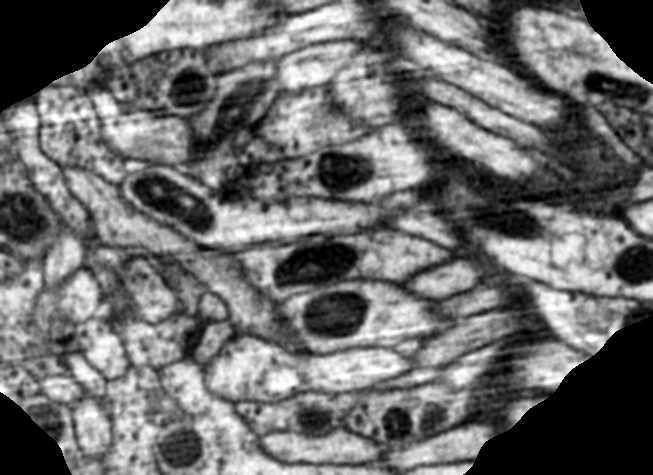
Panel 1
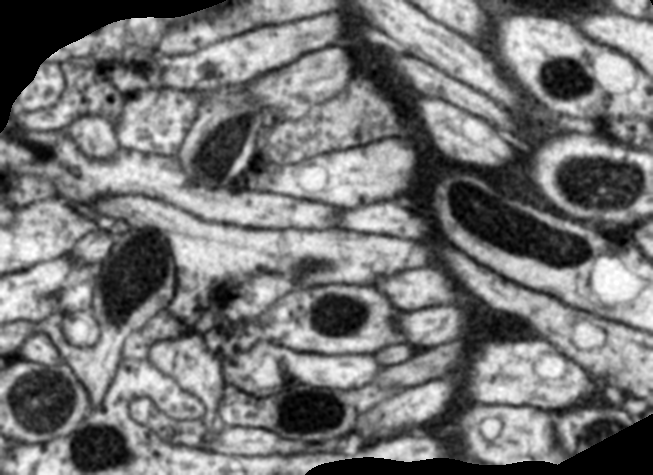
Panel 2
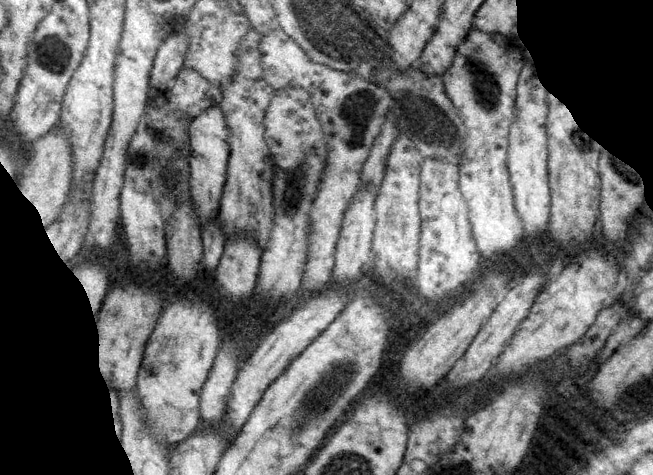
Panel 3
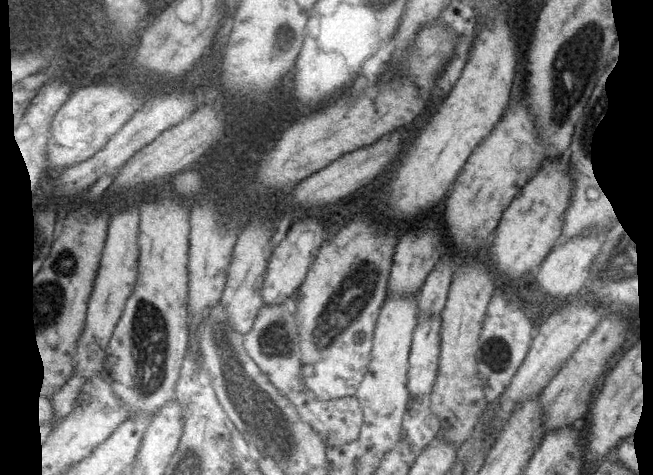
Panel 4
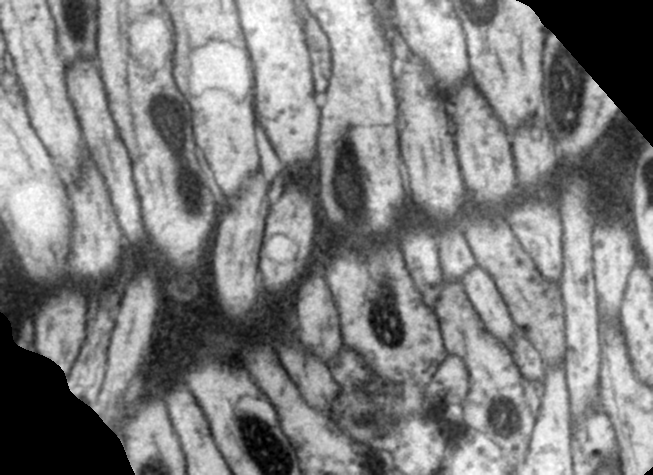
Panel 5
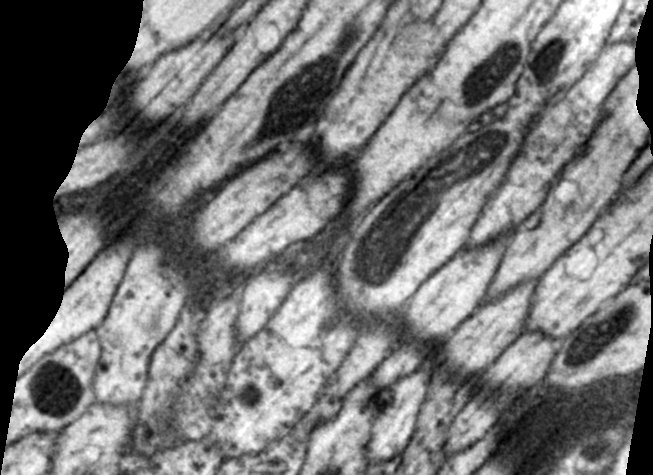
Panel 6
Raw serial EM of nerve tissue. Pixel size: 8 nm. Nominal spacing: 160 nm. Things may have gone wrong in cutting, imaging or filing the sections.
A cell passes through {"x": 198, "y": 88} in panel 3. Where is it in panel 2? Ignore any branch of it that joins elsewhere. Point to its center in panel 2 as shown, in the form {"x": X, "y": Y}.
{"x": 309, "y": 413}

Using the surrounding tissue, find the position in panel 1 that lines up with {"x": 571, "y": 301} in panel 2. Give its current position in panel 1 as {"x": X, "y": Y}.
{"x": 560, "y": 281}

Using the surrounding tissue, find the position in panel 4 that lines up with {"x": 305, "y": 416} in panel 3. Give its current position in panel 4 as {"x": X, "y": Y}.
{"x": 403, "y": 62}

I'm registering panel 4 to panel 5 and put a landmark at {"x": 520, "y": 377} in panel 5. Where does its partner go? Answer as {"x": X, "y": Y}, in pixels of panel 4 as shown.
{"x": 394, "y": 463}

